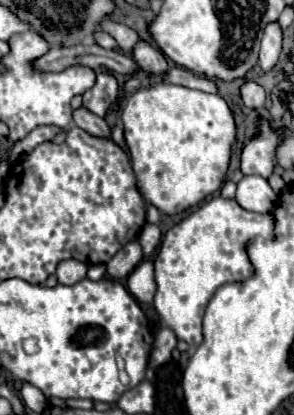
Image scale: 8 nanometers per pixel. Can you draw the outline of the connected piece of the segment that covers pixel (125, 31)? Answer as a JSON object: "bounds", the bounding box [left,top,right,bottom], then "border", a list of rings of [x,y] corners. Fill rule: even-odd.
{"bounds":[100,18,138,54],"border":[[[104,18],[104,20],[100,22],[100,26],[102,26],[104,32],[108,32],[108,34],[118,42],[118,46],[122,48],[124,54],[130,54],[130,52],[132,52],[132,46],[134,46],[136,40],[138,40],[138,34],[136,34],[132,28],[124,26],[124,24],[118,24],[118,22],[112,22],[110,18]]]}

